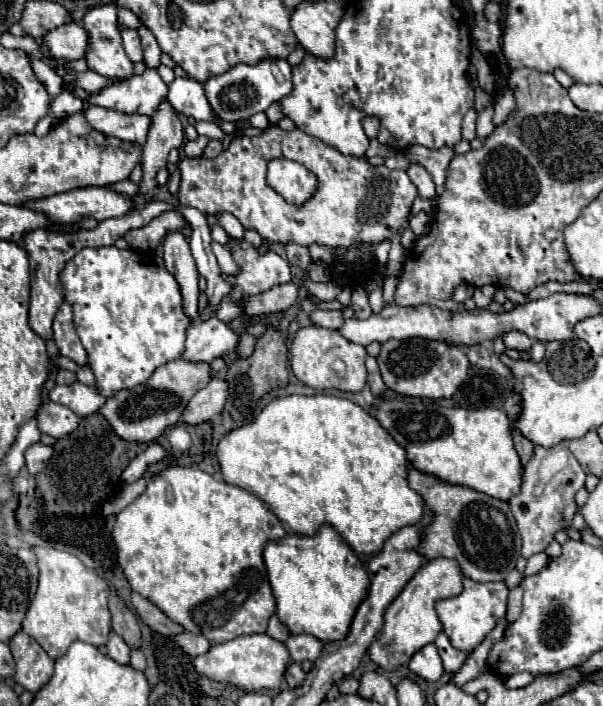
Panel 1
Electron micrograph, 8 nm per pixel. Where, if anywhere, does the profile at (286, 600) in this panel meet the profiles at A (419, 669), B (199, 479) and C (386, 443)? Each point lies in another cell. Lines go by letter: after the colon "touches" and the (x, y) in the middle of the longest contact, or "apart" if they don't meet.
A: apart
B: touches (267, 571)
C: touches (336, 531)

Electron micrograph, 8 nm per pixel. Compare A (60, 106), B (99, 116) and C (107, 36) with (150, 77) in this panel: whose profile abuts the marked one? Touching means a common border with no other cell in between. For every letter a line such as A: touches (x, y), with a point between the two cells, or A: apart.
A: touches (74, 94)
B: touches (119, 111)
C: touches (124, 78)

